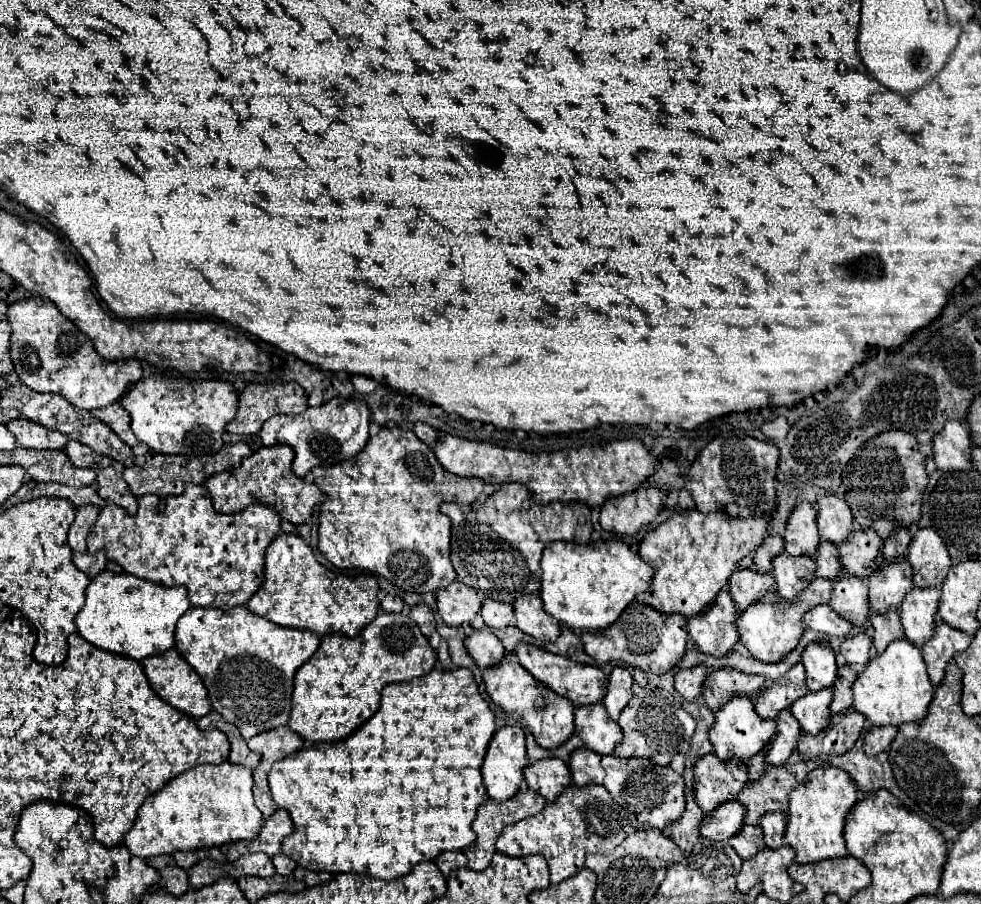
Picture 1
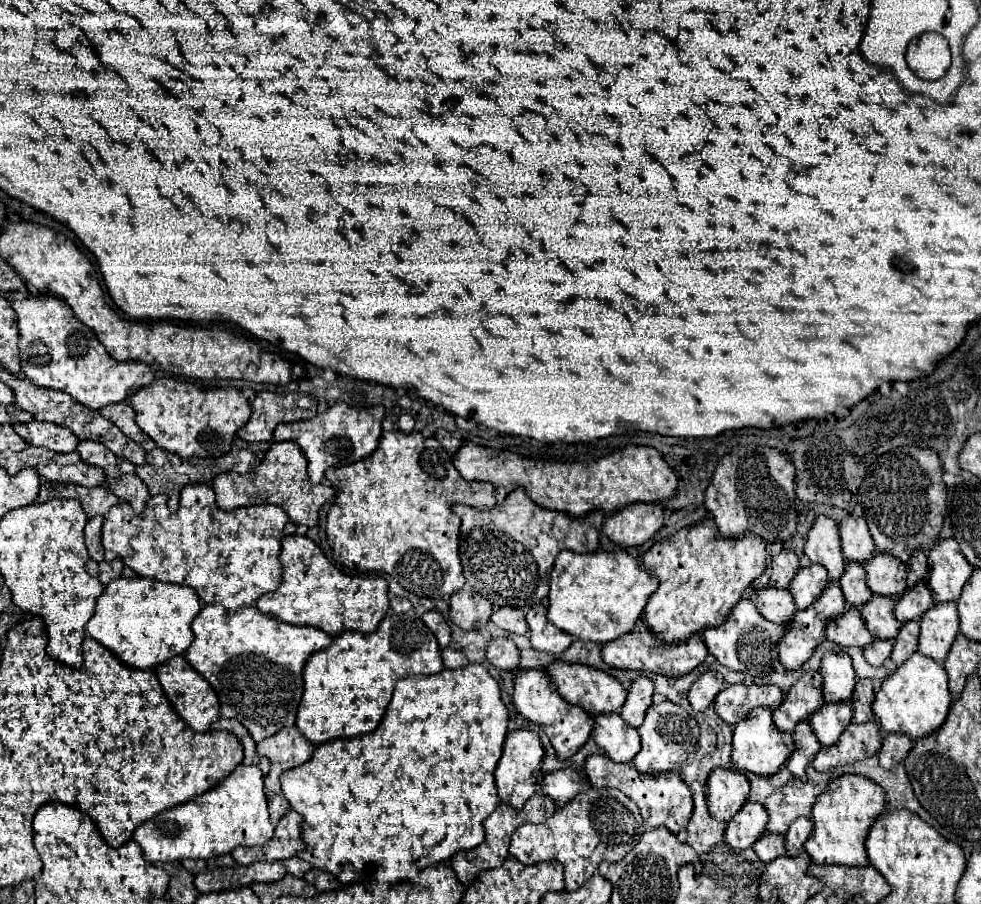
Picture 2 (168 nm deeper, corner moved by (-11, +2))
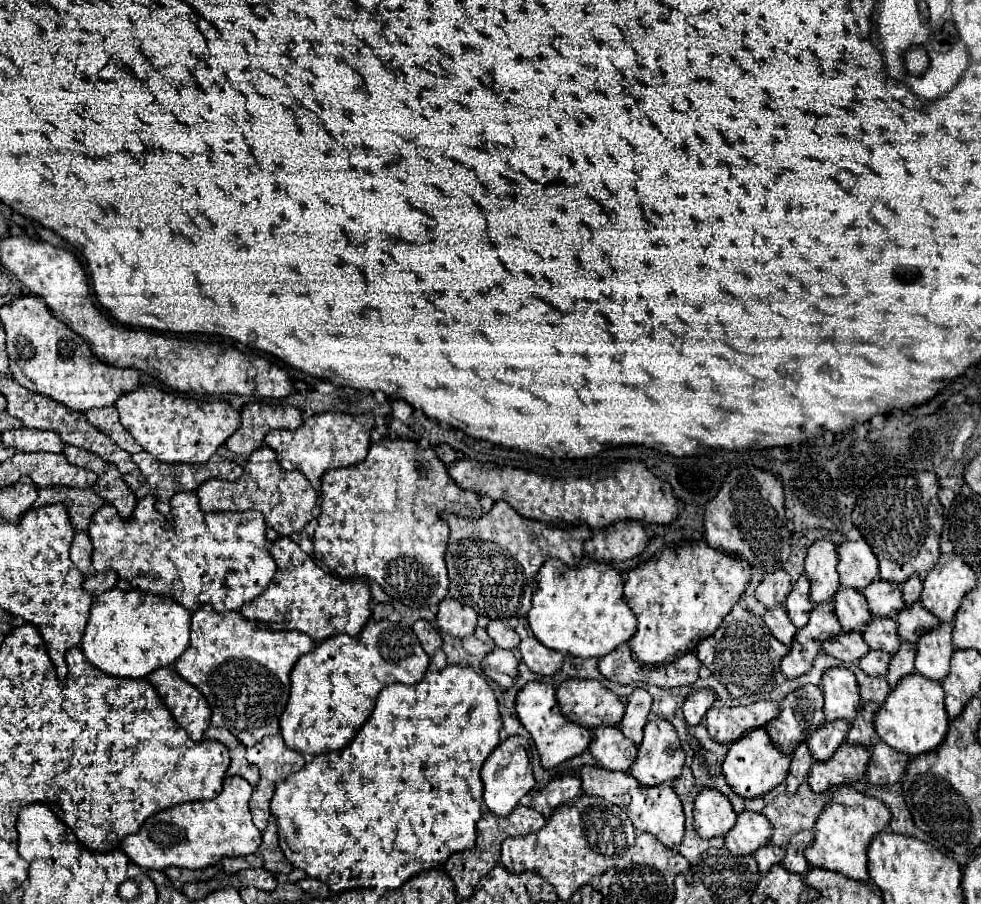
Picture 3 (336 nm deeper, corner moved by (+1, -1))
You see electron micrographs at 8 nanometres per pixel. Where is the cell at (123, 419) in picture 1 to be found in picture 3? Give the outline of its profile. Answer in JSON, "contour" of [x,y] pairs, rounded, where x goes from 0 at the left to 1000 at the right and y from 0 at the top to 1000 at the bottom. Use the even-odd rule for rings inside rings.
{"contour":[[[107,449],[107,451],[95,451],[91,456],[87,456],[89,465],[101,473],[103,478],[107,478],[119,493],[123,493],[127,500],[131,502],[140,502],[146,500],[146,496],[131,482],[131,478],[127,478],[127,473],[121,467],[119,460],[119,451],[117,449]]]}

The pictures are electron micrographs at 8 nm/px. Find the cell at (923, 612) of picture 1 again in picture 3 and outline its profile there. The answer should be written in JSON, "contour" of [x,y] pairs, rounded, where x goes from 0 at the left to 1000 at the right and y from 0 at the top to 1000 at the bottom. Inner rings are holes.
{"contour":[[[959,688],[935,708],[933,741],[949,752],[959,754],[967,743],[967,728],[971,721],[969,690]]]}

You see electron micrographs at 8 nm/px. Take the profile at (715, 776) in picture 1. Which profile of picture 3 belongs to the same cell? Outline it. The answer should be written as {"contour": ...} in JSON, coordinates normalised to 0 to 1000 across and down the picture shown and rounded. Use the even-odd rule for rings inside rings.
{"contour":[[[719,872],[719,876],[710,878],[708,885],[708,916],[715,927],[727,927],[741,923],[749,912],[749,898],[743,887],[743,883],[737,876],[727,876],[725,872]]]}

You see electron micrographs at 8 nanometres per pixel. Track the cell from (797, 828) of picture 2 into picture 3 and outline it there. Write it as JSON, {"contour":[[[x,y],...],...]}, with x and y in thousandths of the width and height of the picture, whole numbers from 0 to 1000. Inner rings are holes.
{"contour":[[[829,918],[825,920],[812,920],[812,925],[808,925],[804,929],[804,934],[800,936],[800,951],[798,951],[798,958],[806,965],[812,965],[812,967],[821,967],[825,956],[819,947],[819,940],[829,931]]]}

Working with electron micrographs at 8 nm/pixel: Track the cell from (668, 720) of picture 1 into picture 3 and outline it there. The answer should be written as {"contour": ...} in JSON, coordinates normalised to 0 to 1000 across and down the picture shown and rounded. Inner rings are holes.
{"contour":[[[670,794],[657,801],[655,821],[651,834],[641,854],[657,869],[676,867],[694,856],[698,845],[698,832],[694,827],[690,808],[684,799]]]}

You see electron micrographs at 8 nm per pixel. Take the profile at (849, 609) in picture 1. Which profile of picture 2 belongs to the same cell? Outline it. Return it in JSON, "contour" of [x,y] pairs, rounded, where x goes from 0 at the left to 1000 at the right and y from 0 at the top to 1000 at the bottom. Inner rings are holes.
{"contour":[[[892,660],[878,674],[878,680],[882,683],[884,696],[890,700],[894,707],[912,707],[916,702],[918,689],[914,687],[912,678],[912,667],[906,665],[904,660]]]}

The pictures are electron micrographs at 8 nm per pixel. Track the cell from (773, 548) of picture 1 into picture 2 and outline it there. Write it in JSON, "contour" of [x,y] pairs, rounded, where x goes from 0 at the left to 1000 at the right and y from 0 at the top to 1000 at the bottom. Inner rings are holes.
{"contour":[[[798,607],[792,616],[788,616],[786,621],[786,643],[784,647],[786,649],[792,649],[792,652],[802,652],[806,640],[812,636],[812,632],[817,629],[814,625],[814,618],[808,610],[802,610]]]}

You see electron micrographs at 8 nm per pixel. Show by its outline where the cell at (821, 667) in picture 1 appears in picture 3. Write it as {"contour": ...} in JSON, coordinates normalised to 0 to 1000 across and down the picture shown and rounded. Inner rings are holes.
{"contour":[[[853,737],[845,739],[845,741],[841,741],[841,748],[837,752],[837,763],[839,763],[839,770],[841,770],[841,794],[843,796],[861,794],[861,796],[870,799],[870,792],[874,792],[876,779],[878,779],[872,746],[867,741],[863,741],[863,739],[853,739]]]}

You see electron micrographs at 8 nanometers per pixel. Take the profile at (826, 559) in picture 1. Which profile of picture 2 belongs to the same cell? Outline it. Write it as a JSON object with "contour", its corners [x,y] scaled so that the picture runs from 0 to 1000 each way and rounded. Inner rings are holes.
{"contour":[[[861,625],[861,634],[855,640],[855,647],[861,656],[861,663],[865,671],[880,671],[882,665],[886,665],[888,652],[882,645],[882,632],[878,625]]]}

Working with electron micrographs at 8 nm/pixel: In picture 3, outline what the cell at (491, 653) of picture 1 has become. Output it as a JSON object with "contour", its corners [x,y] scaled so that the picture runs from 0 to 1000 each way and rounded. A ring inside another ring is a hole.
{"contour":[[[505,717],[494,726],[490,741],[494,748],[505,752],[511,759],[511,763],[517,763],[523,759],[523,752],[527,750],[527,735],[529,730],[523,726],[521,719]]]}

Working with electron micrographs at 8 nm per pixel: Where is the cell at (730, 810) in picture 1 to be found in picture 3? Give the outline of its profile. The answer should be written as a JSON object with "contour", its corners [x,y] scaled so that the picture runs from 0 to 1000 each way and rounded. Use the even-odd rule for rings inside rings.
{"contour":[[[755,898],[751,912],[739,923],[739,938],[749,947],[768,945],[774,936],[780,936],[786,925],[786,912],[778,900]]]}

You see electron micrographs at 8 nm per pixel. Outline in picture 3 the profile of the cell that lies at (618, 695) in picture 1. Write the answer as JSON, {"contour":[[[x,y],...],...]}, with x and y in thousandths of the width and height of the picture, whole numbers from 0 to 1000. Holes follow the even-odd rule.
{"contour":[[[647,761],[643,765],[643,770],[639,772],[637,790],[633,794],[631,805],[647,823],[651,823],[655,819],[655,803],[660,799],[660,790],[664,785],[664,777],[666,777],[666,772],[662,770],[662,765],[657,761]]]}

